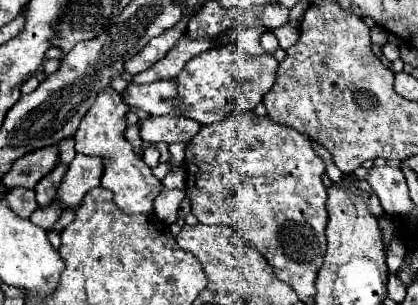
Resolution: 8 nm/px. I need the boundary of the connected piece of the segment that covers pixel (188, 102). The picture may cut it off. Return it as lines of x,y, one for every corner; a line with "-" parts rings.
238,43
214,47
192,57
182,73
174,77
178,89
176,107
180,115
194,119
202,127
222,121
232,111
252,111
276,81
276,67
278,61
270,53
250,55

